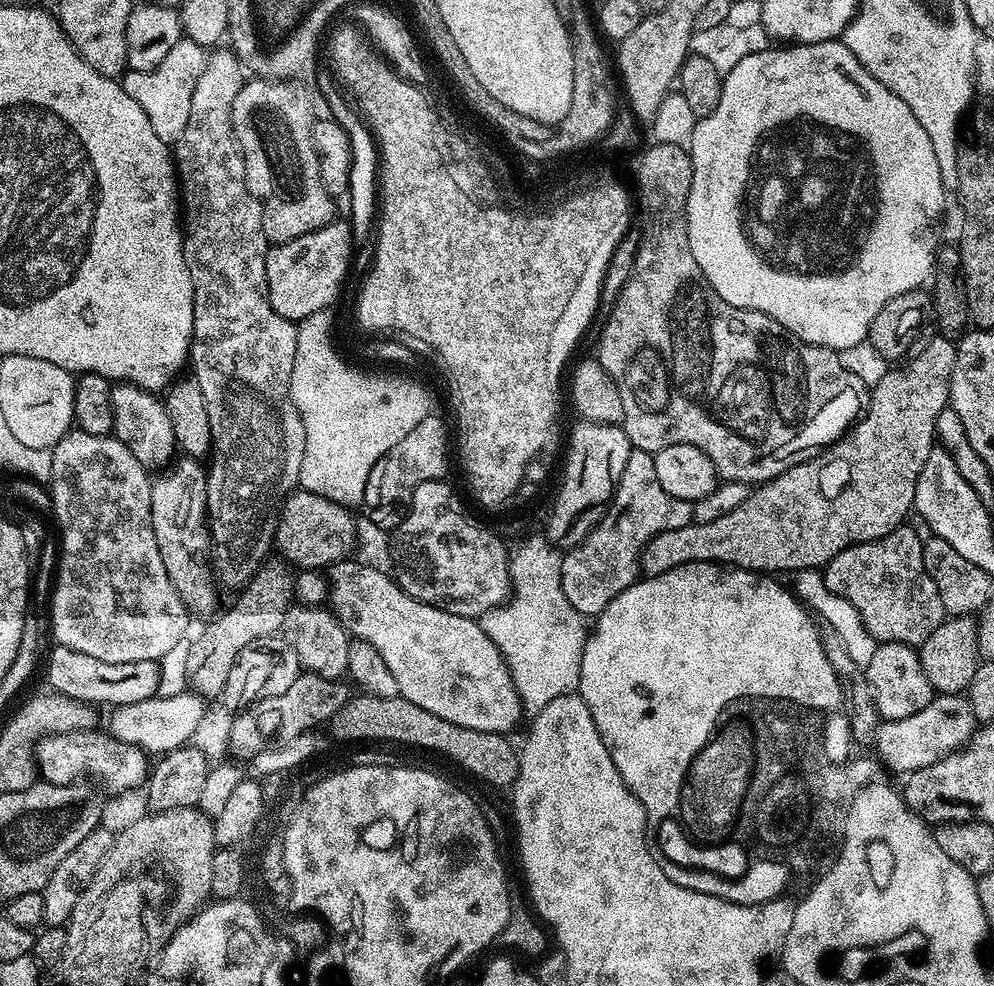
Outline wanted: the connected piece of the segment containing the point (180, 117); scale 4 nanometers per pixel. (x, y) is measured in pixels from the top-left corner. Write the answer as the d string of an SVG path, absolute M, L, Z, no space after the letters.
M181 38L154 70L129 70L122 77L123 92L150 118L152 132L158 134L165 145L175 145L184 135L186 118L190 118L190 98L194 98L194 86L198 86L198 78L202 78L208 57L209 53L198 42Z

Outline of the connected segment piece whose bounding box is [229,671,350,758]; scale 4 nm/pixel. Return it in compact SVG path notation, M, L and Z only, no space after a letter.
M305 671L283 694L255 700L247 710L235 713L229 738L231 751L236 751L237 757L251 758L269 747L273 741L275 747L285 748L302 733L319 729L319 724L327 725L350 699L350 691L344 683L343 679L320 677L316 672Z

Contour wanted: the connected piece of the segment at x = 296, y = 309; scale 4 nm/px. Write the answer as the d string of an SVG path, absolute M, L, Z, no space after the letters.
M337 218L332 223L314 230L310 234L302 234L302 238L294 238L285 244L272 244L266 254L266 282L270 306L282 318L299 322L323 308L331 309L340 287L344 284L344 275L348 272L348 259L352 256L352 225L347 219Z

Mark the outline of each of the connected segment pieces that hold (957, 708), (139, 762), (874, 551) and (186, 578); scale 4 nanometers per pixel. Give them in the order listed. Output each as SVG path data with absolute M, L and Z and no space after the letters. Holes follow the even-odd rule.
M936 694L930 706L922 706L918 714L910 714L910 718L901 720L884 720L876 732L874 752L882 764L884 759L886 767L911 774L959 752L976 735L977 729L978 721L967 695Z
M79 728L49 734L35 743L34 762L41 779L49 784L68 785L79 779L79 771L88 771L104 780L110 788L109 791L115 793L140 788L147 781L147 774L150 770L147 753L132 744L122 742L107 731L104 733L88 729Z
M901 526L877 540L850 546L838 553L822 569L824 584L834 594L840 595L858 610L865 630L881 644L911 644L919 646L938 630L946 618L938 586L926 574L924 565L924 541L914 534L911 526Z
M180 458L169 476L155 477L152 480L150 494L154 538L158 542L158 554L162 554L162 566L166 566L166 574L170 574L174 590L178 590L182 602L193 613L204 612L212 604L214 576L209 568L210 536L206 531L207 485L208 473L205 465L196 458ZM196 488L202 492L202 500Z

